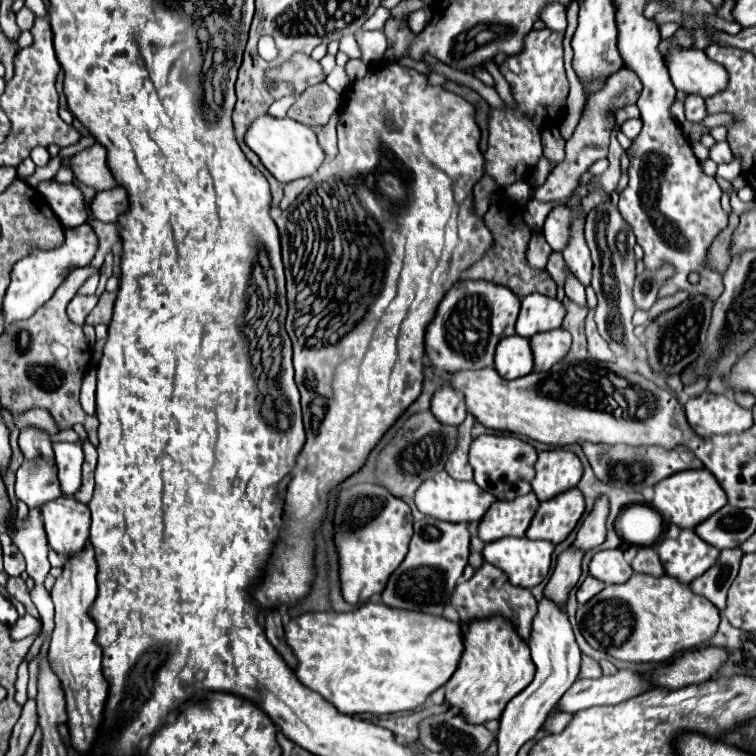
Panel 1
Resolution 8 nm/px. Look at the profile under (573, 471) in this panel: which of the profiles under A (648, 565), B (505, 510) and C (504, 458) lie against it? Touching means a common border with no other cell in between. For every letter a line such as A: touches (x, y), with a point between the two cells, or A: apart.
A: apart
B: touches (535, 495)
C: touches (535, 472)

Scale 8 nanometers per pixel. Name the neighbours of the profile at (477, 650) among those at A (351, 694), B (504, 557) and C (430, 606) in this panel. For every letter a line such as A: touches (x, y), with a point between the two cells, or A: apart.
A: touches (460, 655)
B: apart
C: apart

